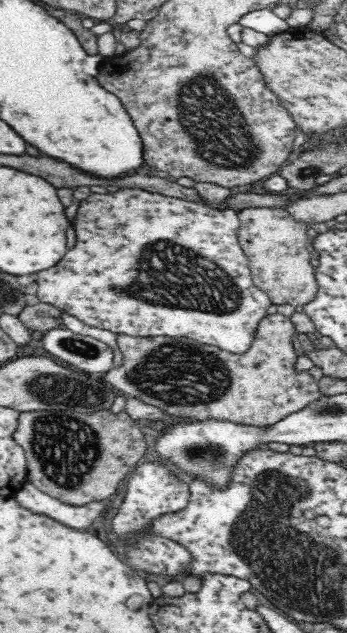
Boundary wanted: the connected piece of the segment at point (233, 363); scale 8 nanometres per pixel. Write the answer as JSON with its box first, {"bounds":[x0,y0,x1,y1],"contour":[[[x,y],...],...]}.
{"bounds":[106,313,322,431],"contour":[[[280,313],[260,321],[258,337],[244,355],[230,355],[184,337],[118,335],[124,367],[108,371],[106,381],[126,397],[136,397],[148,407],[164,409],[176,417],[270,431],[290,413],[304,409],[322,395],[320,385],[308,373],[294,371],[298,359],[292,345],[294,335],[294,325]]]}

